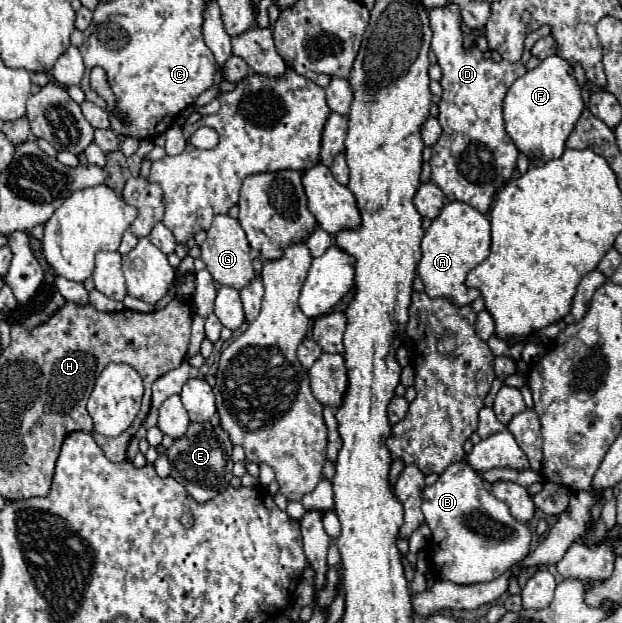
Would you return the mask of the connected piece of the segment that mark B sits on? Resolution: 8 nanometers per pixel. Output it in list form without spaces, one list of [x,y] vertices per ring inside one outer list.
[[[462,460],[448,466],[436,484],[424,488],[422,512],[432,530],[432,564],[438,578],[456,584],[490,582],[528,554],[532,532],[514,520],[508,506],[494,498],[482,482]]]

